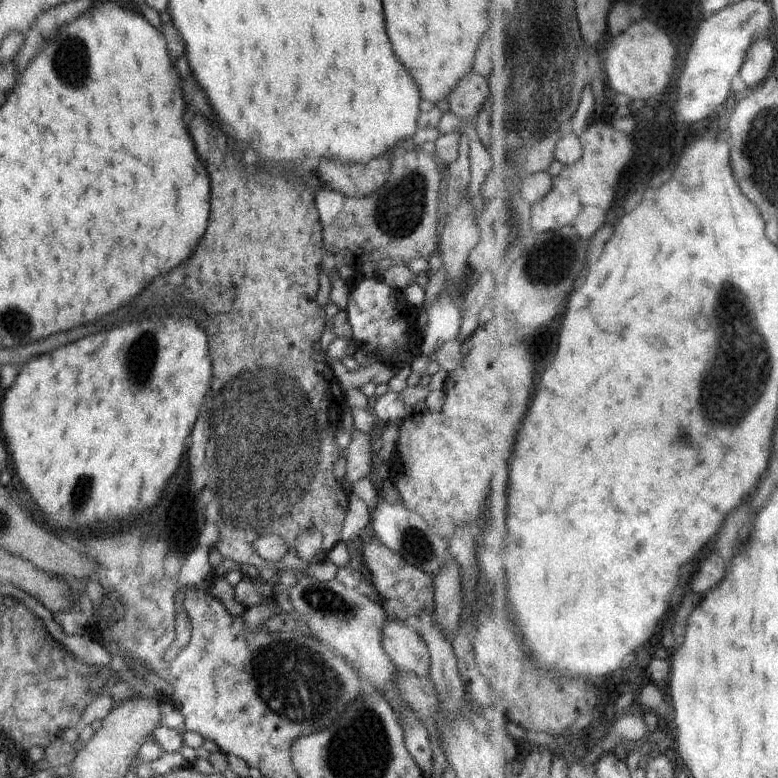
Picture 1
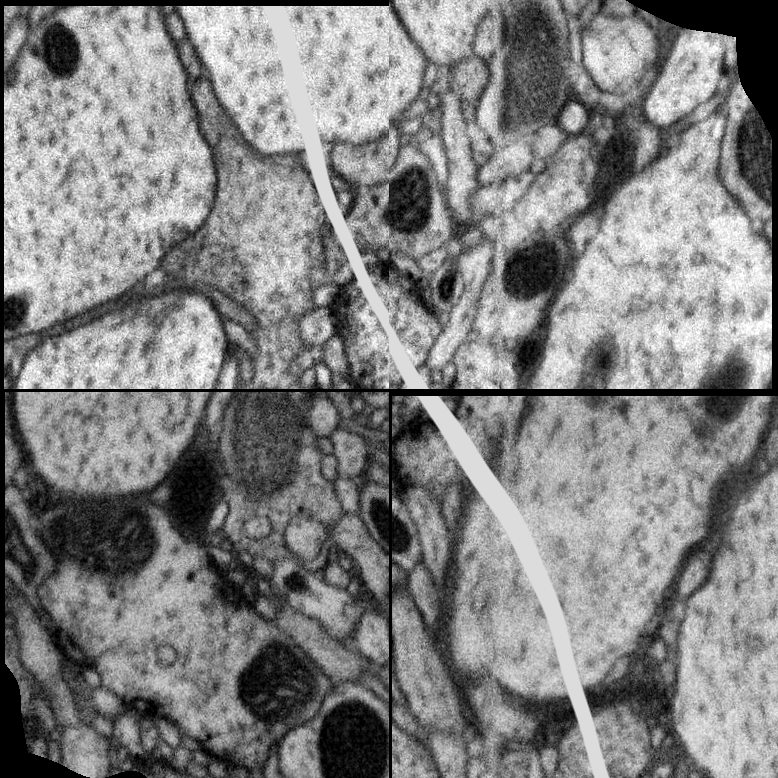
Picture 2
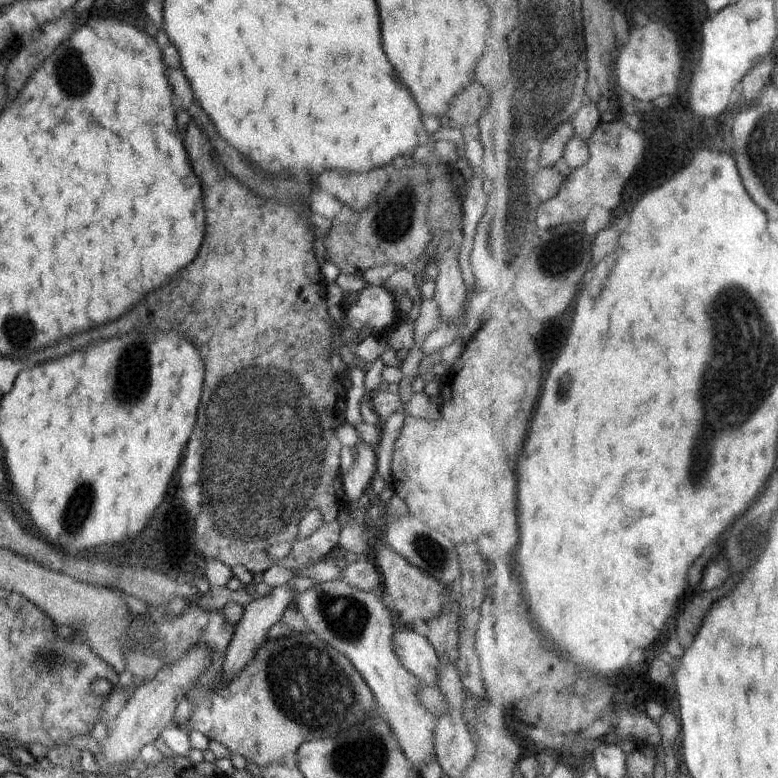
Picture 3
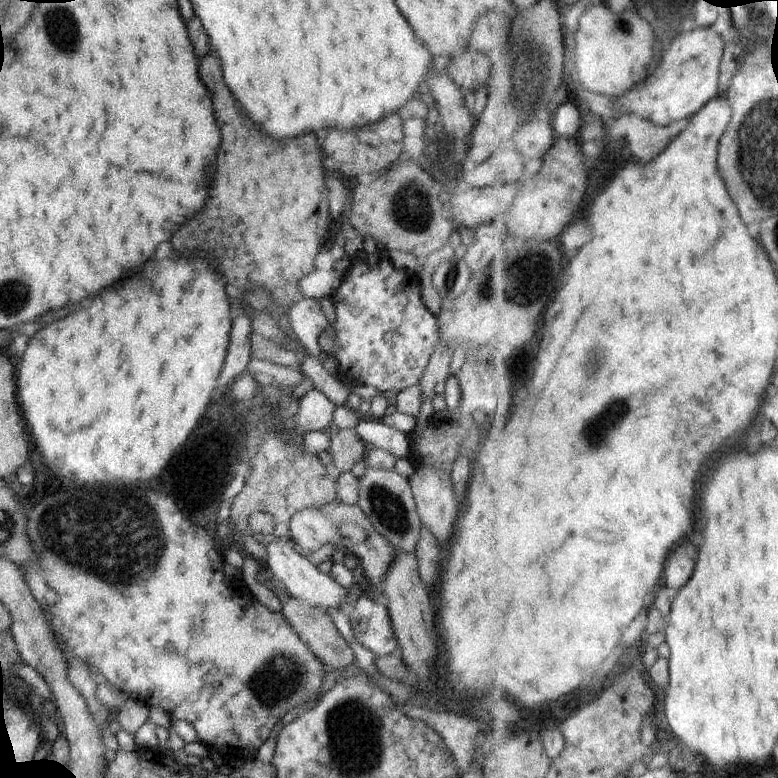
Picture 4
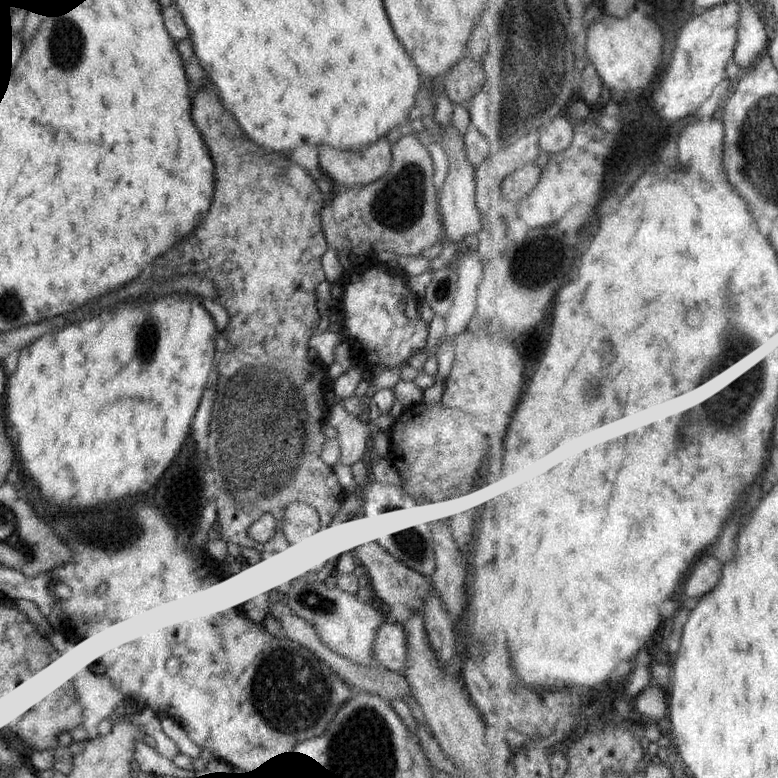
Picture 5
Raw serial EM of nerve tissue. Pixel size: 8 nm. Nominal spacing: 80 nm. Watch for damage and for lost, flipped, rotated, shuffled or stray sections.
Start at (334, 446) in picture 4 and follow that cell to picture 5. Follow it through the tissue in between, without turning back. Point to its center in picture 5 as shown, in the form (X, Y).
(354, 436)

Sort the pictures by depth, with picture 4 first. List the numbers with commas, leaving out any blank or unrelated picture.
4, 2, 5, 1, 3

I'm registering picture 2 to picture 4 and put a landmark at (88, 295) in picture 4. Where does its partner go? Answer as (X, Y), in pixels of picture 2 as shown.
(87, 303)

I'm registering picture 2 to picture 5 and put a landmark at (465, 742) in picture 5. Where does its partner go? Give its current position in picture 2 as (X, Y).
(458, 746)

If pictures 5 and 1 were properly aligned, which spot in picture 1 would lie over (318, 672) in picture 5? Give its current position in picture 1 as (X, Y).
(313, 661)

